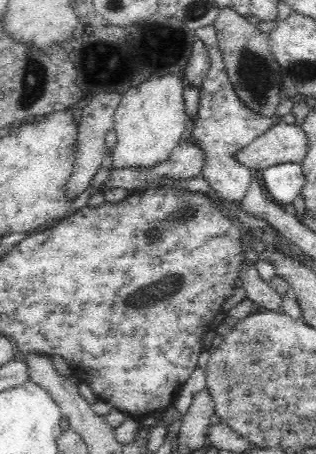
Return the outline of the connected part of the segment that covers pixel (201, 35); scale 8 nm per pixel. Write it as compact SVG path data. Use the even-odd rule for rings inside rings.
M207 25L194 31L196 38L203 42L209 53L210 69L207 78L203 80L203 84L199 88L200 105L198 115L192 122L194 130L190 140L194 146L200 148L206 157L206 164L202 169L201 176L211 185L212 194L217 194L218 198L225 199L229 203L241 203L248 192L252 174L248 167L237 162L235 154L239 150L243 150L245 146L251 145L251 142L262 136L265 131L270 130L277 119L275 116L269 118L259 116L239 100L226 73L217 35L215 35L215 27Z

